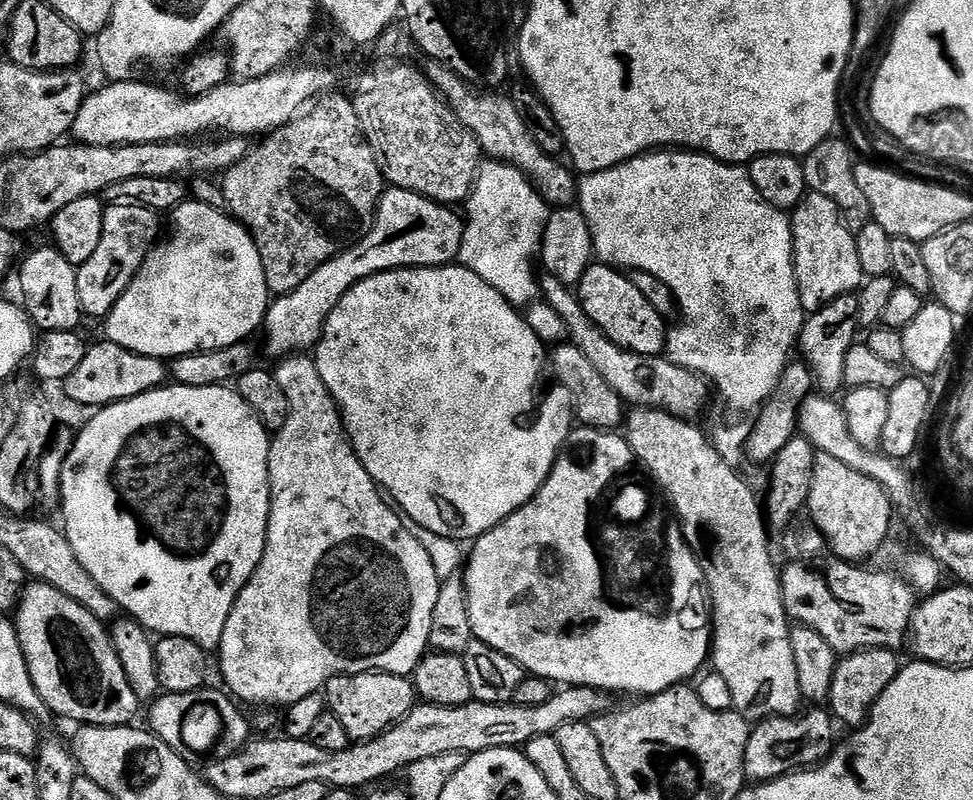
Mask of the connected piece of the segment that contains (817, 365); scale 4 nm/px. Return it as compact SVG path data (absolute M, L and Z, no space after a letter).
M856 294L834 298L826 306L822 306L822 310L811 313L805 319L798 348L799 351L804 351L803 361L811 368L815 383L821 393L836 394L839 388L845 387L846 354L851 350L852 345L857 343L856 332L860 331L858 295Z

